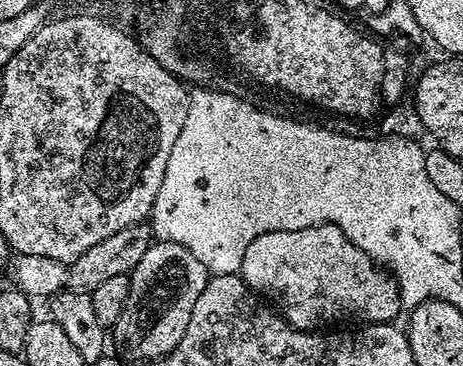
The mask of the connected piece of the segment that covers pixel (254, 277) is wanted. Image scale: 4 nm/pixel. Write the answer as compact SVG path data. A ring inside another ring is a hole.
M310 226L309 228L301 228L300 230L290 230L289 232L265 232L261 236L257 236L253 240L253 244L249 244L249 248L245 248L245 256L241 260L241 268L239 274L246 280L248 285L256 294L262 296L264 299L272 300L276 298L277 301L283 302L281 313L287 322L297 330L312 330L318 326L323 320L323 314L327 318L339 318L342 314L348 314L349 317L355 318L362 316L362 321L373 322L389 322L394 323L395 317L401 311L401 299L399 296L399 283L391 277L390 273L384 267L375 265L371 258L365 252L361 252L361 248L357 248L357 244L353 244L341 232L341 228L336 226Z

